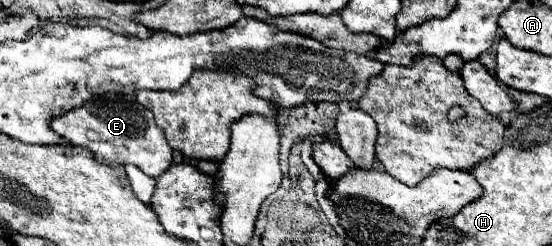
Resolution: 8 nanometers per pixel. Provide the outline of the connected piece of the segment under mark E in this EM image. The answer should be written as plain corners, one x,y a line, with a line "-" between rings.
114,92
100,94
80,108
70,110
52,120
52,130
66,138
72,146
84,146
94,152
94,158
108,166
134,164
148,176
158,178
172,164
172,148
164,132
156,126
154,114
136,102
134,96

